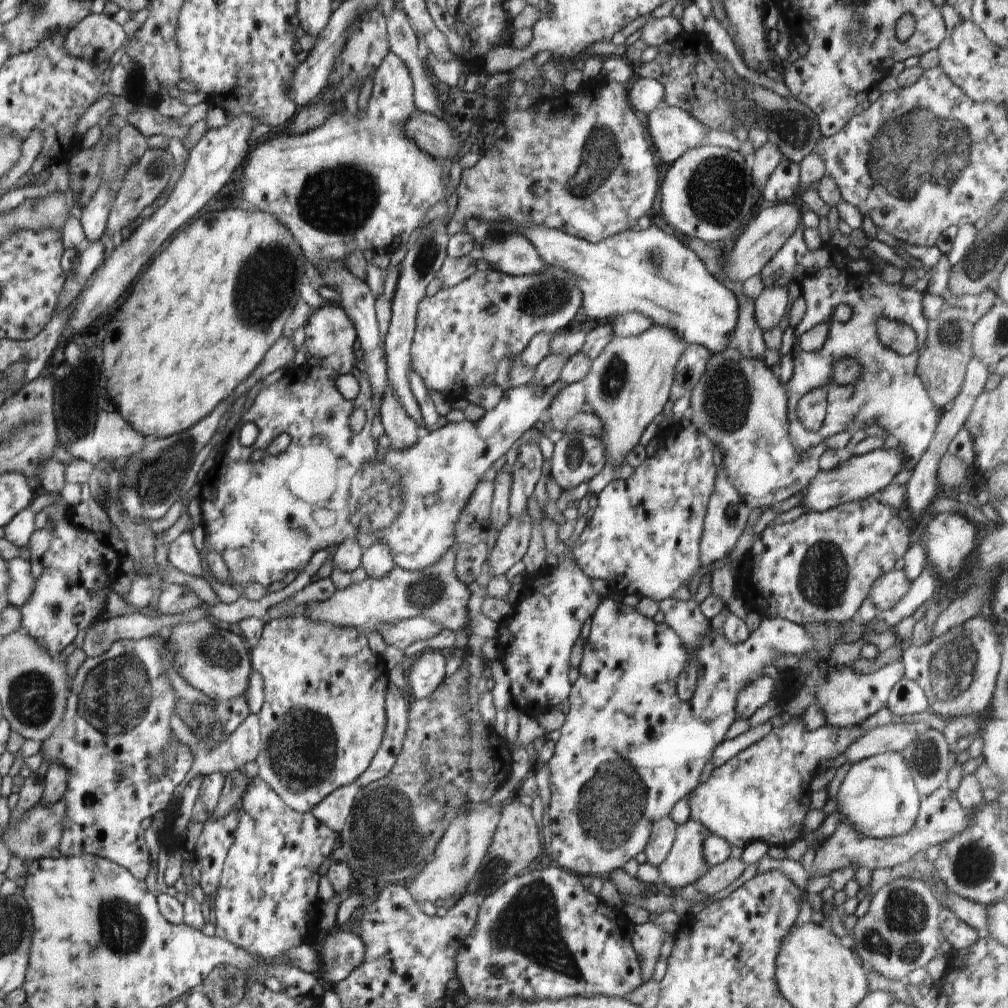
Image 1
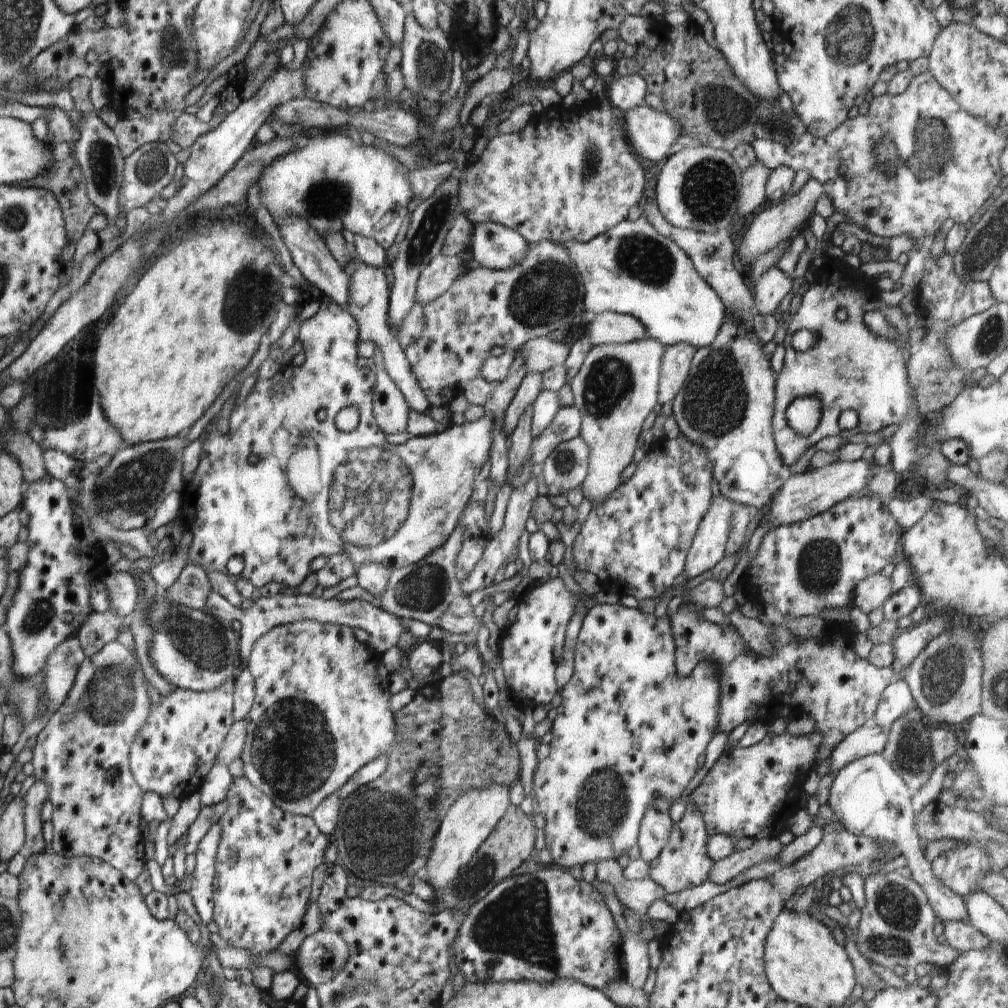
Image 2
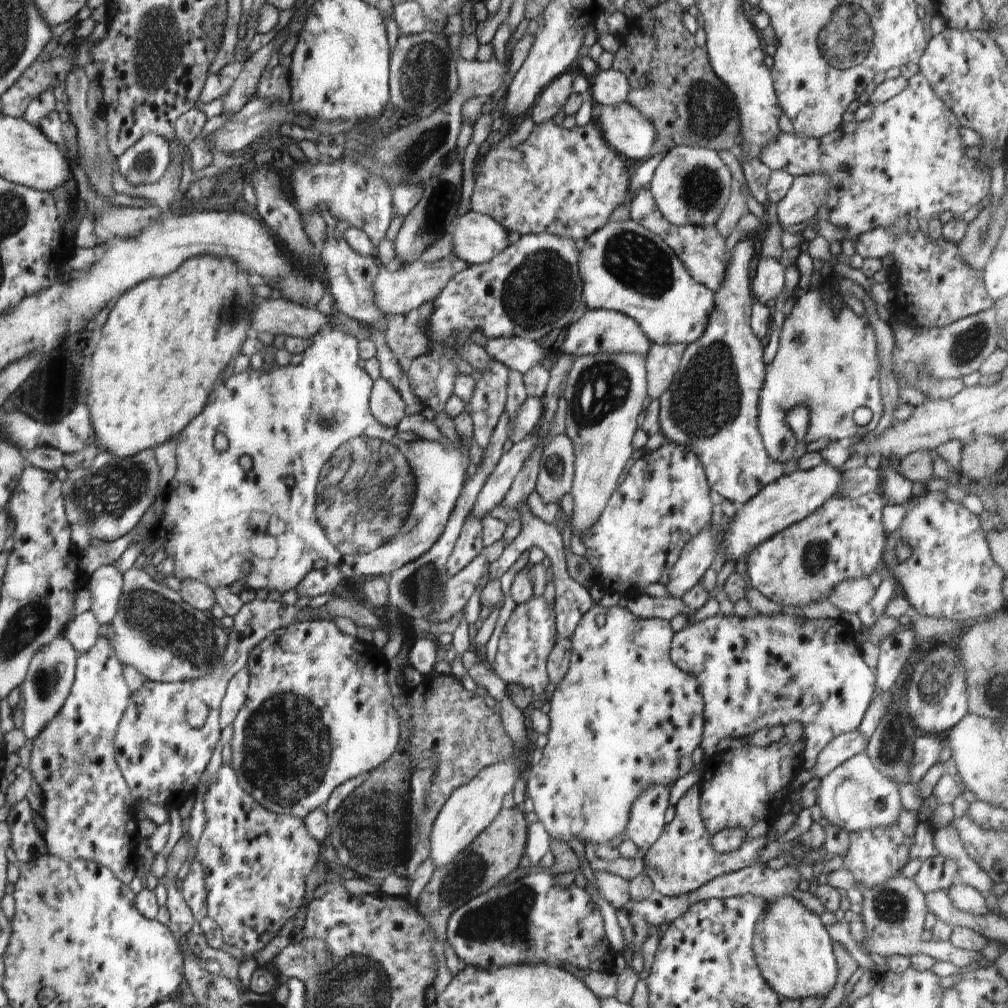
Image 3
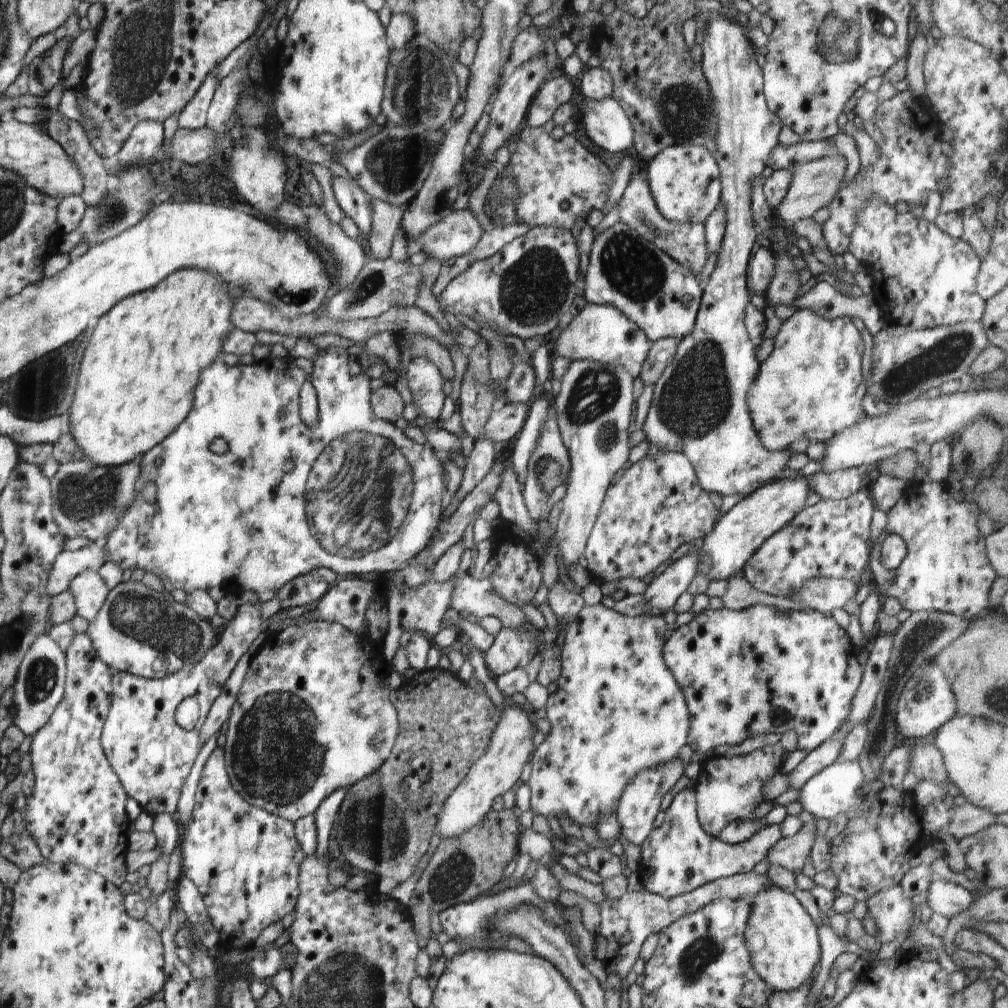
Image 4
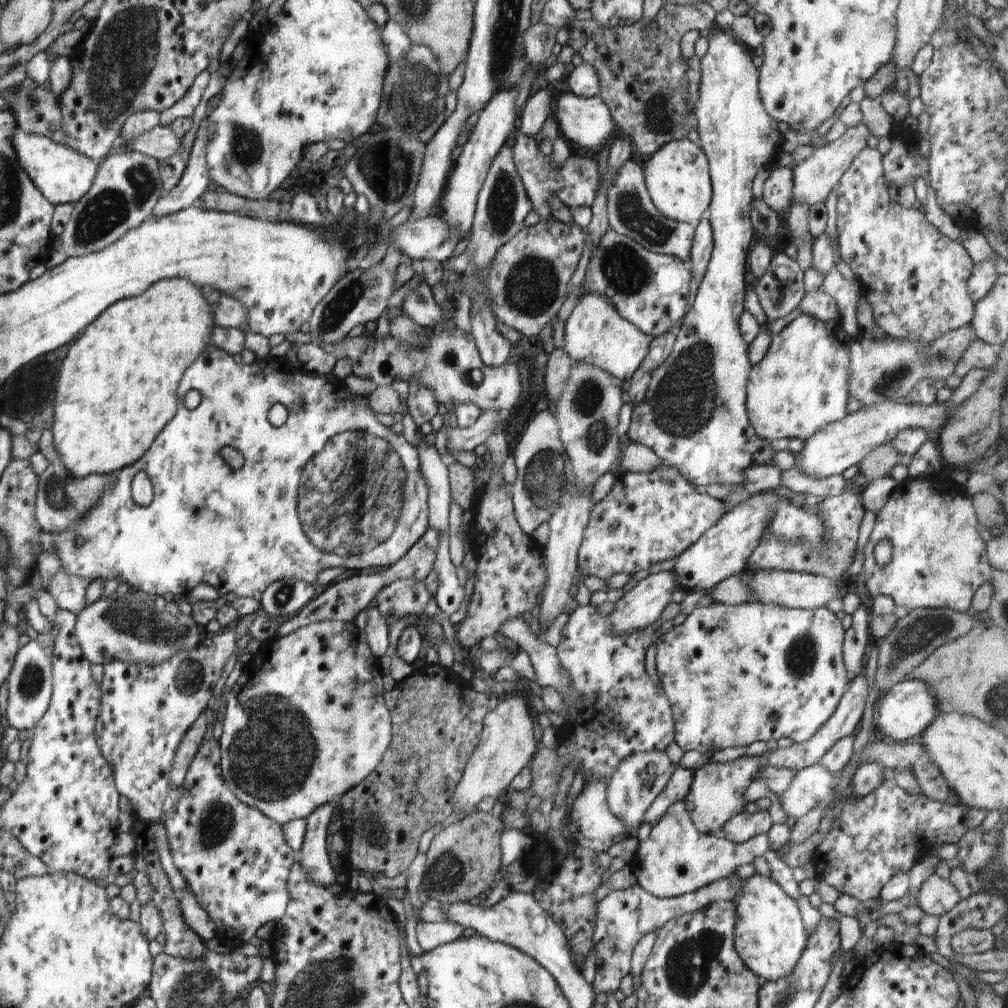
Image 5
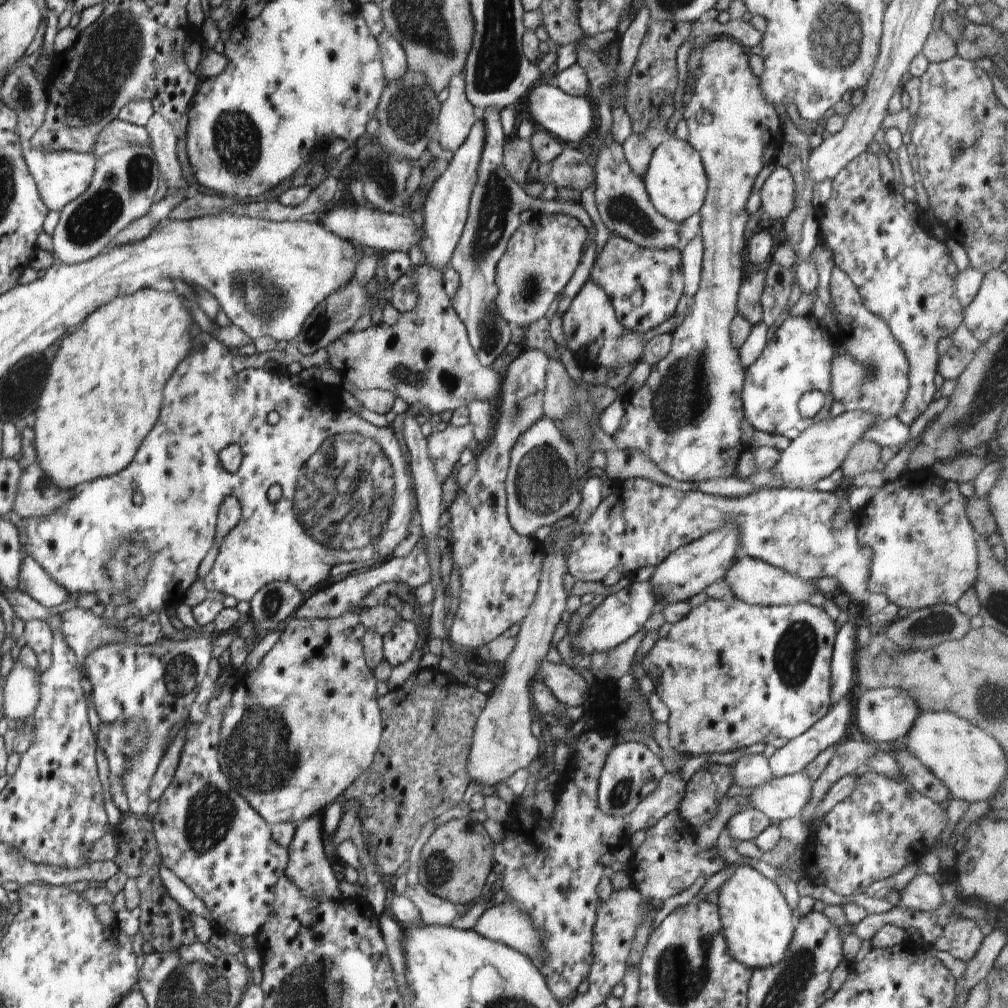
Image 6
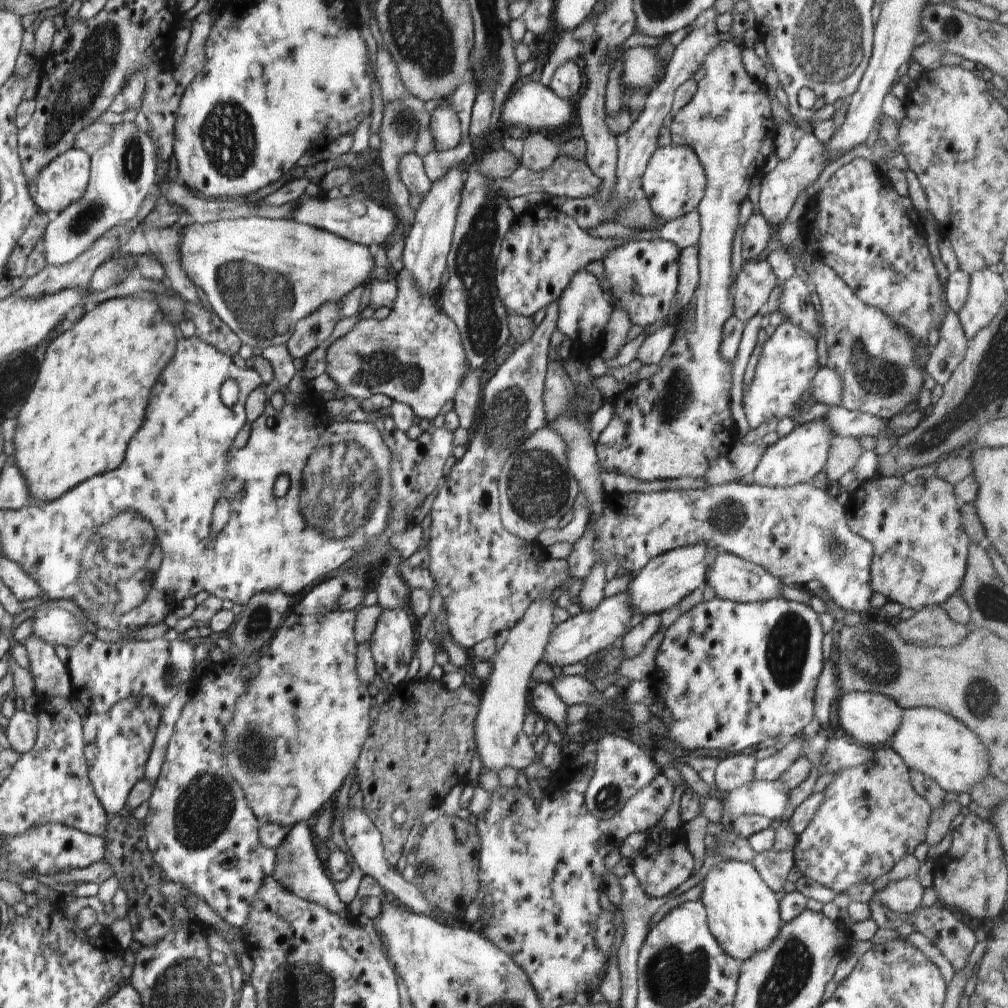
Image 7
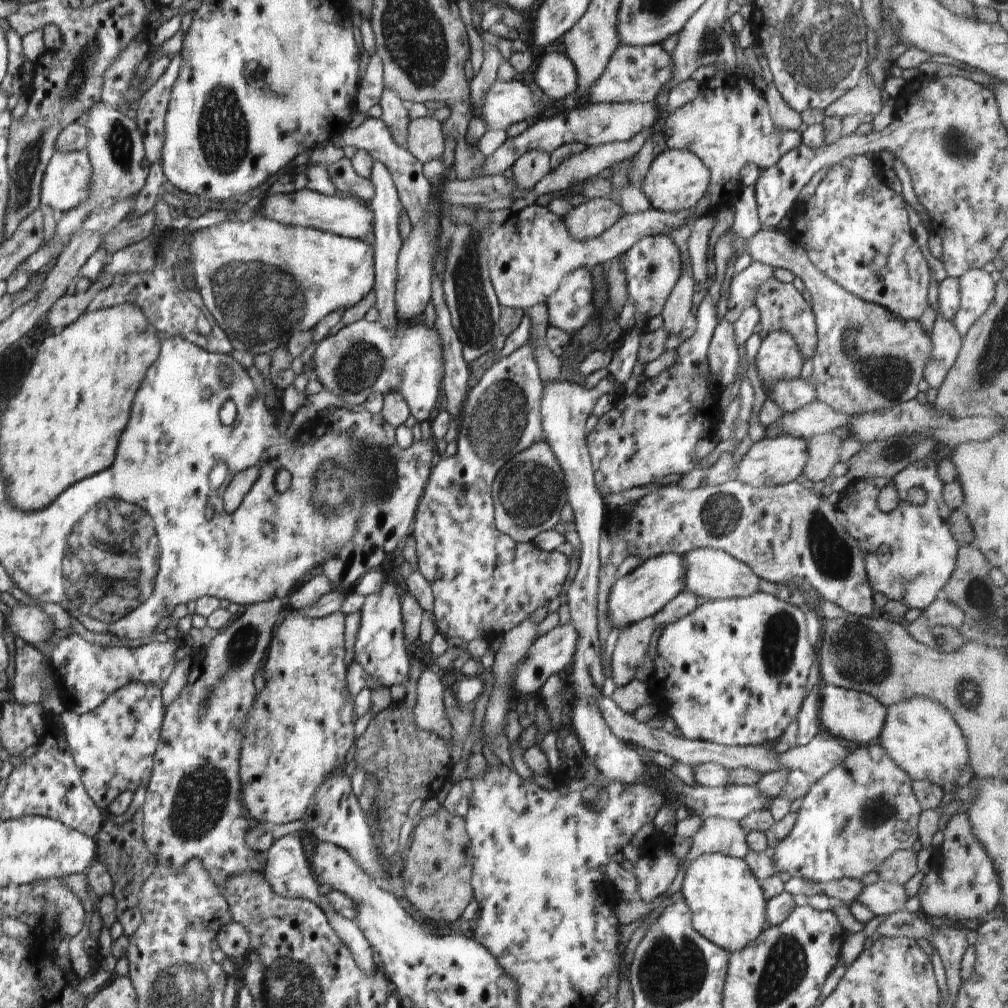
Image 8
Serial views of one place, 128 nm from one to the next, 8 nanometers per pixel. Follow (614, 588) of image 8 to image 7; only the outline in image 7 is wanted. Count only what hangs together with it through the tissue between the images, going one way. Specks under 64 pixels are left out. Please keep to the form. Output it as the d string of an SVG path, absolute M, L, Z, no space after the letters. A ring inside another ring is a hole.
M699 542L694 545L680 547L655 556L640 569L627 588L627 601L631 614L661 614L664 610L674 608L694 589L705 584L707 568L714 560L718 548Z

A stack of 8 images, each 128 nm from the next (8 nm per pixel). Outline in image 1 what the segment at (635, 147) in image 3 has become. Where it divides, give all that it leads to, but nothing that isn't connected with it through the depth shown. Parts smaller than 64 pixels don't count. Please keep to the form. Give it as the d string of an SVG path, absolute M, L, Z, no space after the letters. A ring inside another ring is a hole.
M664 104L646 115L646 128L652 136L656 156L666 164L674 164L688 150L702 146L703 139L710 131L691 113L686 114L686 110Z

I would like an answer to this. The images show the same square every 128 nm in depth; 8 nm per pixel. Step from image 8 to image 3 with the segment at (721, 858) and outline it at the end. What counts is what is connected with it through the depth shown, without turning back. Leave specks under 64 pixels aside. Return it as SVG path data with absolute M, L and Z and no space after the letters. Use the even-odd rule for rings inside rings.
M792 894L784 895L772 902L768 902L762 920L756 925L752 948L764 980L775 990L780 998L796 998L802 1000L806 997L821 996L827 994L836 984L837 962L833 953L833 941L826 931L826 927L820 921L819 916L808 910Z

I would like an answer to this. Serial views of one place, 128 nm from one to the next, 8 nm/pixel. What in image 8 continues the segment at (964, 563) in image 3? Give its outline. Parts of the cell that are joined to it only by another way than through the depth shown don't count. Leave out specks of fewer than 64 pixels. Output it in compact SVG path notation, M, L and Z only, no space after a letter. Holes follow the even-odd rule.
M929 456L909 464L892 477L890 482L898 492L899 502L890 513L884 513L876 506L880 490L888 484L884 477L850 482L839 493L839 501L835 506L839 523L859 542L873 592L883 594L888 601L900 601L908 609L924 610L936 598L954 570L960 548L950 532L948 519L951 510L944 502L944 484L937 468L935 457ZM911 488L926 490L926 504L912 506L908 502Z

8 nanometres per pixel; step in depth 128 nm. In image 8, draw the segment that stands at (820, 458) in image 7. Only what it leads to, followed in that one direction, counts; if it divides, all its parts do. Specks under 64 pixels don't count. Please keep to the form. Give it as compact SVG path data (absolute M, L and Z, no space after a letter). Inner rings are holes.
M764 437L748 448L742 459L736 463L735 480L759 486L785 485L802 474L806 462L806 441L796 437Z

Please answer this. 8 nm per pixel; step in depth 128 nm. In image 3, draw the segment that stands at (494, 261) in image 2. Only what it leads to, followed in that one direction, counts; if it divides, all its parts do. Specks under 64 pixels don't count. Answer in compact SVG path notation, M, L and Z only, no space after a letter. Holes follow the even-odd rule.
M469 210L466 214L456 216L451 224L444 230L444 234L452 238L452 253L456 258L465 260L469 265L488 262L495 254L502 252L509 245L507 230L493 218Z

